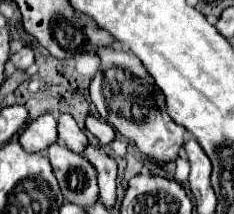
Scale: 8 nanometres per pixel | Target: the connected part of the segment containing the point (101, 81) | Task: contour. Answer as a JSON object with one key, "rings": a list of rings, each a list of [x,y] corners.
{"rings":[[[98,47],[96,53],[100,57],[100,69],[90,83],[90,97],[100,117],[108,121],[108,125],[112,125],[126,139],[134,141],[144,155],[162,163],[174,161],[178,157],[180,147],[186,141],[184,139],[186,129],[174,123],[172,117],[168,115],[164,95],[156,87],[152,75],[144,69],[136,55],[124,49]]]}

